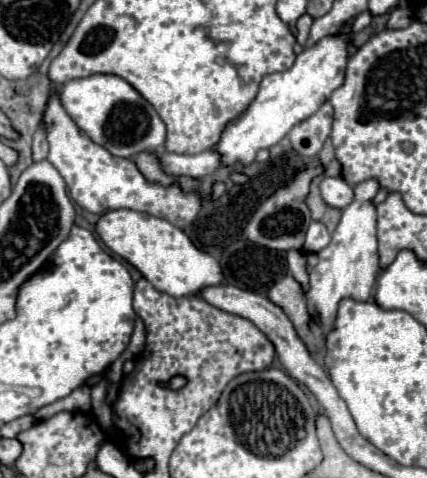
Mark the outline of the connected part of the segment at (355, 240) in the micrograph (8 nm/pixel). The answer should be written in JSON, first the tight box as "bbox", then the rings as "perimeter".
{"bbox":[306,179,378,325],"perimeter":[[[374,179],[360,183],[354,189],[354,201],[342,211],[342,219],[332,233],[332,241],[326,249],[318,253],[318,265],[310,271],[306,301],[316,313],[318,323],[332,325],[336,319],[338,303],[346,297],[354,301],[368,301],[372,297],[372,287],[378,275],[378,249],[376,249],[376,207],[372,205],[378,193],[378,183]]]}

